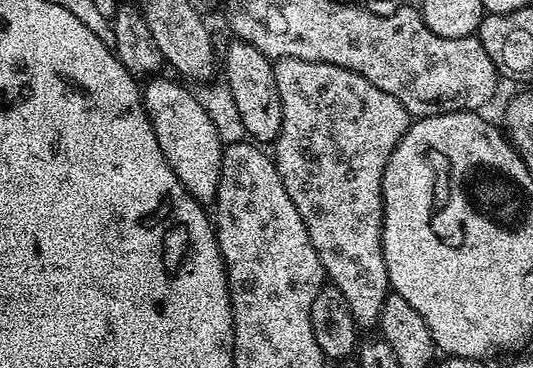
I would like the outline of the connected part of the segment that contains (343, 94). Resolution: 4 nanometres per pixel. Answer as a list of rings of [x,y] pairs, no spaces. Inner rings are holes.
[[[288,58],[274,64],[274,73],[282,103],[282,129],[272,145],[272,159],[284,182],[284,190],[288,190],[288,198],[296,202],[296,210],[304,218],[325,279],[348,298],[352,318],[359,329],[366,330],[373,324],[375,327],[382,318],[384,298],[392,291],[382,253],[382,179],[390,155],[405,138],[412,117],[392,94],[384,94],[380,86],[372,86],[368,78],[344,70],[344,66]]]

